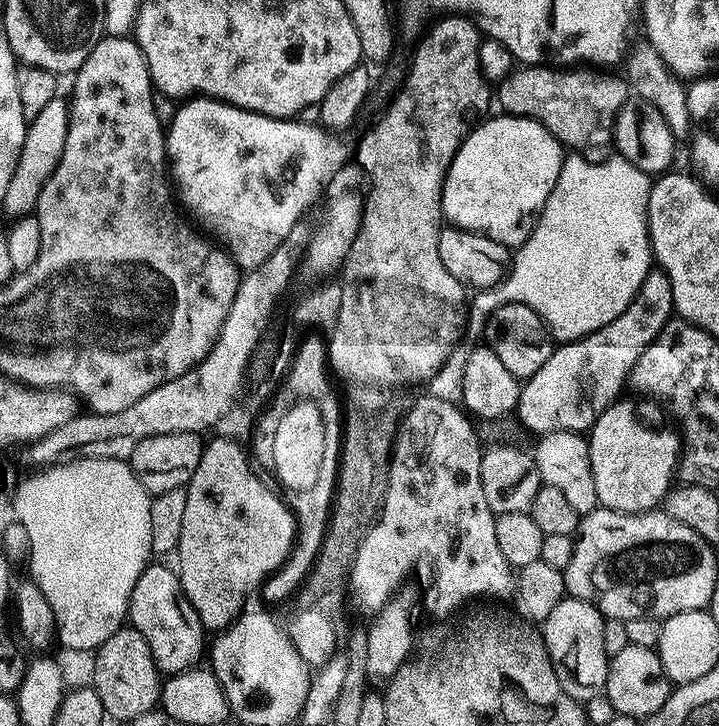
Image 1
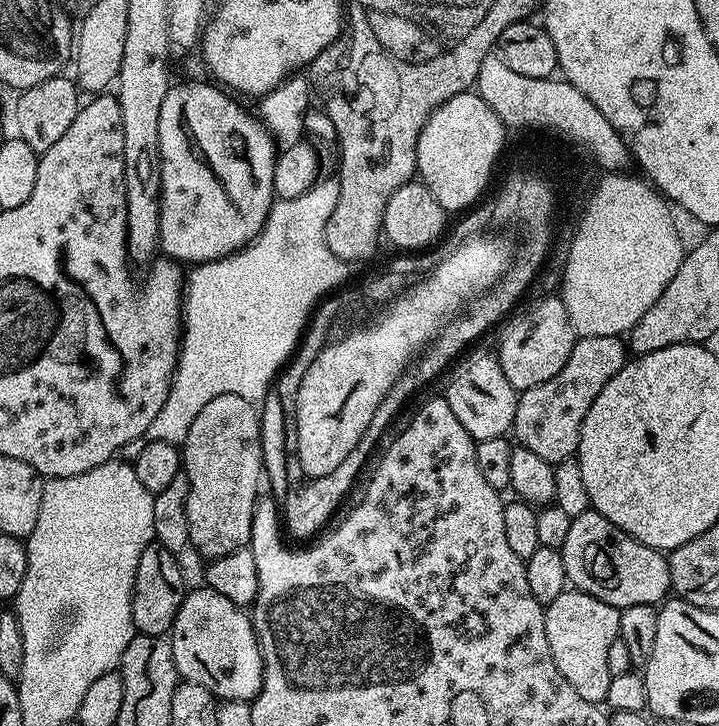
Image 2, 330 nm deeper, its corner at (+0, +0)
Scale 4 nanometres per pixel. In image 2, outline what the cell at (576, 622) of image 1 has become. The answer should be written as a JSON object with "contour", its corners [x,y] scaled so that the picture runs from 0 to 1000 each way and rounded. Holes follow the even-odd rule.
{"contour":[[[787,813],[771,824],[757,840],[759,851],[759,884],[765,884],[765,901],[771,906],[771,917],[798,945],[798,952],[815,961],[815,967],[826,967],[839,971],[843,966],[843,950],[848,950],[851,930],[848,916],[843,913],[847,908],[848,890],[860,880],[862,873],[862,839],[826,824],[821,818],[805,813]]]}

